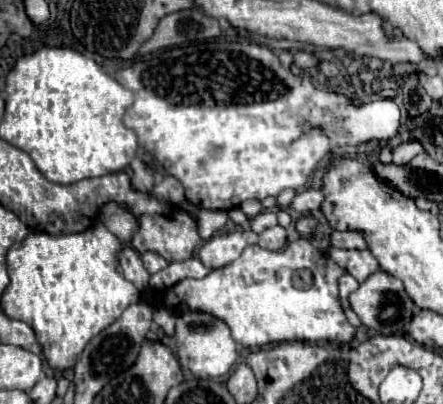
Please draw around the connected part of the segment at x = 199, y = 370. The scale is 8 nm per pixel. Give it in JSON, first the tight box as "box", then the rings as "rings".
{"box":[175,311,237,379],"rings":[[[185,311],[177,317],[175,323],[177,339],[177,357],[181,367],[189,369],[197,379],[223,377],[231,371],[237,361],[237,343],[231,337],[231,331],[225,321],[203,313],[203,311]]]}

